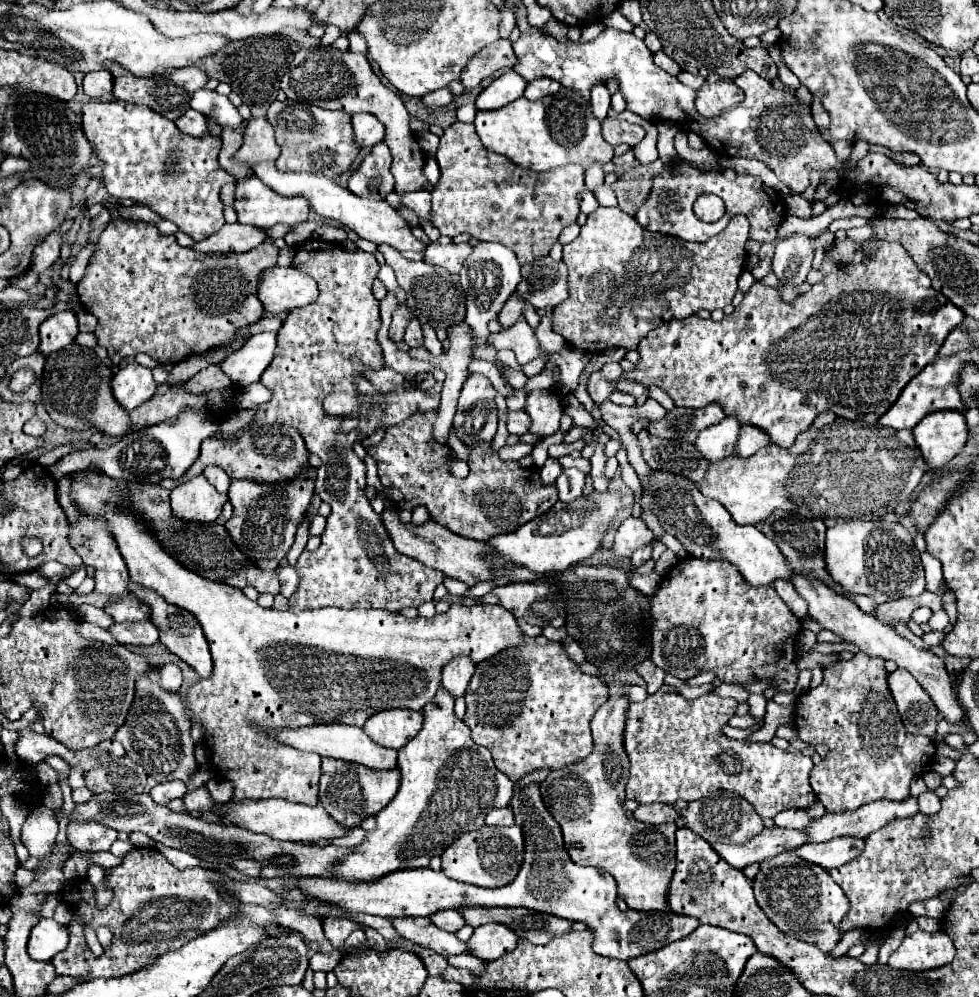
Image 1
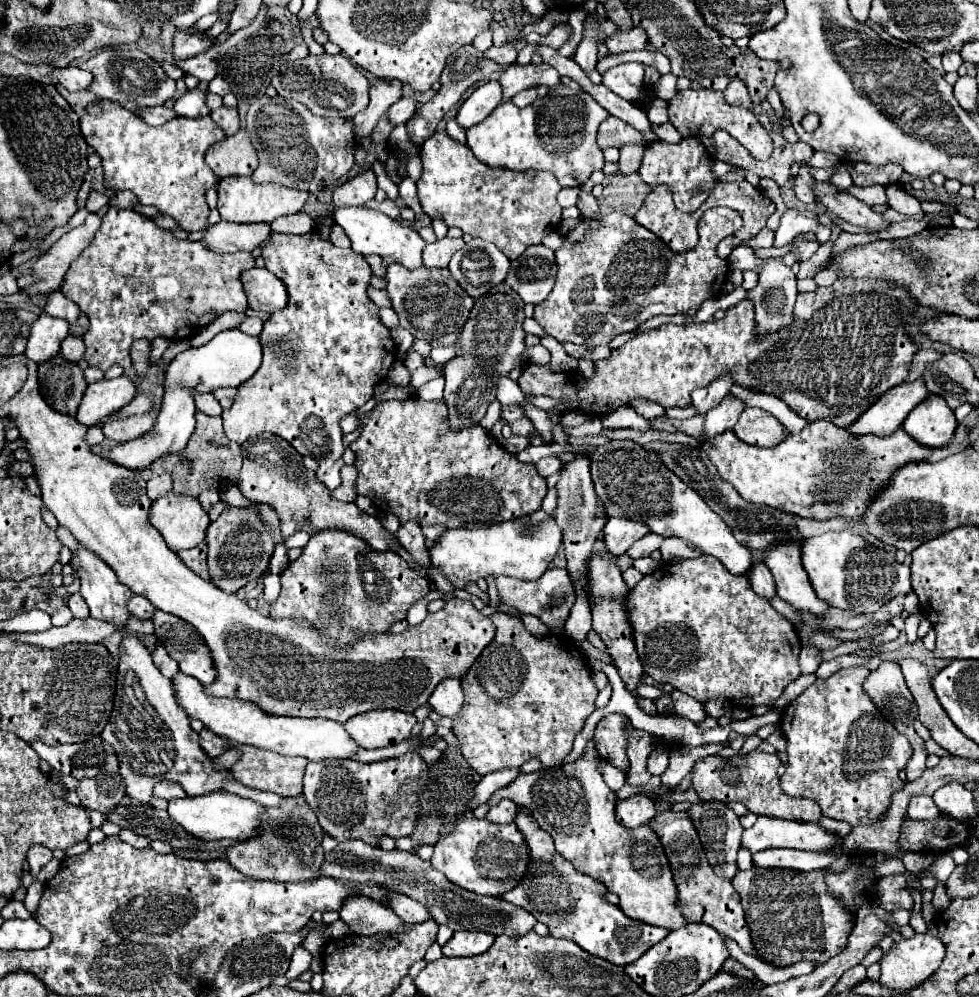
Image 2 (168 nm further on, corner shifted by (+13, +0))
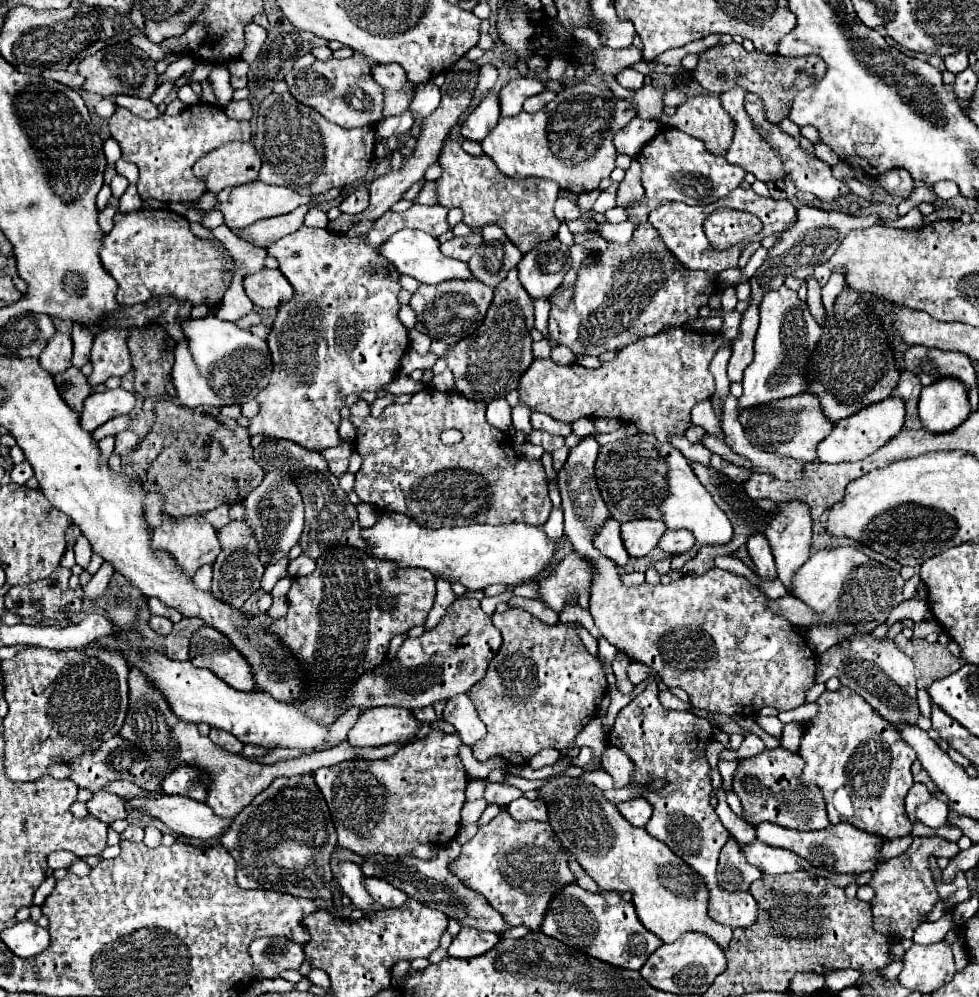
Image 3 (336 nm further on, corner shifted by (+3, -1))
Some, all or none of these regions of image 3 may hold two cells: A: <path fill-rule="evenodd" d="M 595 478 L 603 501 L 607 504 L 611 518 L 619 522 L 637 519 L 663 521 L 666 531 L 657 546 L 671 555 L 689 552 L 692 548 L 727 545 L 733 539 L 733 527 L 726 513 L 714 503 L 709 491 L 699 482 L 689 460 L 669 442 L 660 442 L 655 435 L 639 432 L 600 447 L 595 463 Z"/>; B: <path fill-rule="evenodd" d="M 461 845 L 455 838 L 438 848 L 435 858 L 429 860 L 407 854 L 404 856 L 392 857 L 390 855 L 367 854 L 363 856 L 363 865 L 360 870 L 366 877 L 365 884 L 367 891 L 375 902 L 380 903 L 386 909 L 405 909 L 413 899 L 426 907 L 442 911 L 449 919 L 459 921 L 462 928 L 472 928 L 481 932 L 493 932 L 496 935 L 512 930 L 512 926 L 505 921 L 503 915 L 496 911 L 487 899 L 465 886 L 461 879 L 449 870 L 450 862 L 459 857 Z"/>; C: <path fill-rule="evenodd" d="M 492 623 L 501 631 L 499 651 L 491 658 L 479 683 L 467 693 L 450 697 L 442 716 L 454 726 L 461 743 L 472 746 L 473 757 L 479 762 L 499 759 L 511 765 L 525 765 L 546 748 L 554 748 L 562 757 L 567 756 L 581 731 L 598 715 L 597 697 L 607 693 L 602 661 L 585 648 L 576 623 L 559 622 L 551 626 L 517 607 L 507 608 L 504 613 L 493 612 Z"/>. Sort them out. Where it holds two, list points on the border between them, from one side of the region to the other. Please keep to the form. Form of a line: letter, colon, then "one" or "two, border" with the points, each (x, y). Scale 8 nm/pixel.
A: two, border (666, 530), (677, 528), (688, 530), (694, 536), (696, 546)
B: two, border (366, 878), (380, 878), (392, 886), (396, 886), (410, 898)
C: two, border (468, 692), (476, 714), (485, 726), (485, 733), (472, 746)

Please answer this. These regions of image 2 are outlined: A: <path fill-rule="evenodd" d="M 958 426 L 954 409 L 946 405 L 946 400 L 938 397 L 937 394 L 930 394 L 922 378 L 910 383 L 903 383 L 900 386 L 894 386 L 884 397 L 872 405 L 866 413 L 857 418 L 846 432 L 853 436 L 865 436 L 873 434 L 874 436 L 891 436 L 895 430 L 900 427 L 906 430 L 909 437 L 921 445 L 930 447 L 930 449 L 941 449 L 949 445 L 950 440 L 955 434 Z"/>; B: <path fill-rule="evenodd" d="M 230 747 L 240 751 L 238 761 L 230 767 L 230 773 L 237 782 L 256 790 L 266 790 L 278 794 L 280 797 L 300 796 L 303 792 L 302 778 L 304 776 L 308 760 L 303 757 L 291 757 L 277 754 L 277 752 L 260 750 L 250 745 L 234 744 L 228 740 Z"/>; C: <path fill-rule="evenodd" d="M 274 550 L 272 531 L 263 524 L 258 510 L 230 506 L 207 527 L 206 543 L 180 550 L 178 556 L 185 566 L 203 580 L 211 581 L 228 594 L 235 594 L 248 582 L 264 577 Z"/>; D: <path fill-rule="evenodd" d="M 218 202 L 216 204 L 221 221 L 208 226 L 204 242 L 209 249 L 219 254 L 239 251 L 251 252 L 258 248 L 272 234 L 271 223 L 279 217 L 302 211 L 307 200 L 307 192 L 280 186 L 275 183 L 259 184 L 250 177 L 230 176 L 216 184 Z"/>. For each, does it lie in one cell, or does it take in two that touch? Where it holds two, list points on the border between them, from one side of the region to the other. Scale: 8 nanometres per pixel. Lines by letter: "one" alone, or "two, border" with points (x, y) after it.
A: two, border (929, 392), (928, 396), (904, 418), (902, 426)
B: one
C: two, border (206, 543), (206, 565), (210, 580)
D: two, border (221, 221), (226, 220), (238, 223), (264, 221), (270, 223)

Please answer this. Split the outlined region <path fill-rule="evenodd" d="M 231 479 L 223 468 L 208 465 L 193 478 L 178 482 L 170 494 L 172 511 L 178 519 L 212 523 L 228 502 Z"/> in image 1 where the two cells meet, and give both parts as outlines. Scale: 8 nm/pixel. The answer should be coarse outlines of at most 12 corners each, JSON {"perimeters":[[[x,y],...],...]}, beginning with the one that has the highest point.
{"perimeters":[[[208,465],[203,469],[208,482],[227,493],[231,479],[223,468]],[[201,473],[170,494],[176,517],[215,522],[228,494]]]}

